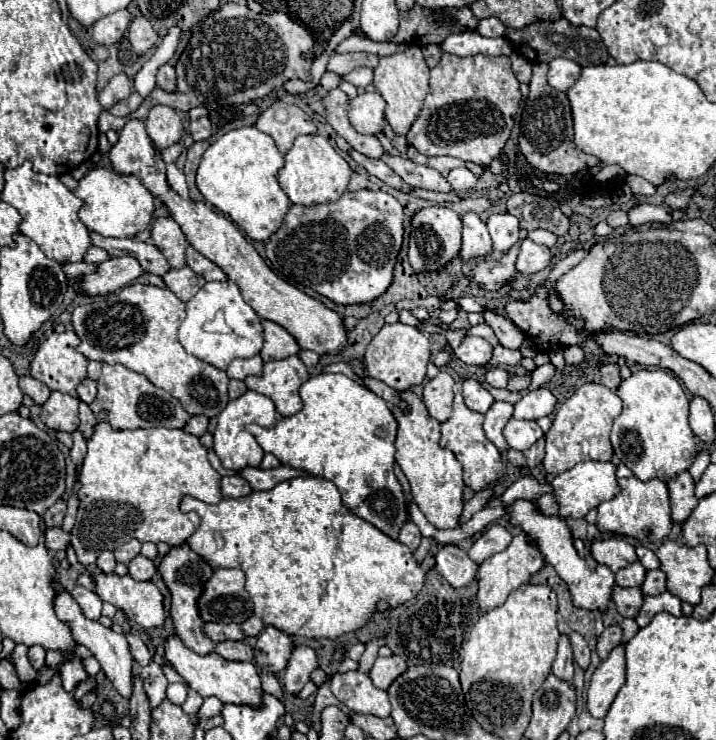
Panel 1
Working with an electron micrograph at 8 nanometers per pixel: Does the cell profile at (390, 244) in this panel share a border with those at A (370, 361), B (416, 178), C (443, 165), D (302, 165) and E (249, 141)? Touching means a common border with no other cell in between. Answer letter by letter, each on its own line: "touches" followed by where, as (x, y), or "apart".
A: apart
B: apart
C: apart
D: touches (319, 203)
E: touches (281, 224)

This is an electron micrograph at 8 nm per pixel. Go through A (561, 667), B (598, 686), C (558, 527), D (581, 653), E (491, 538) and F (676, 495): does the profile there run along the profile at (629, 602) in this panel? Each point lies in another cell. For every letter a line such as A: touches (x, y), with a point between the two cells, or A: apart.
A: apart
B: apart
C: touches (612, 591)
D: apart
E: apart
F: apart

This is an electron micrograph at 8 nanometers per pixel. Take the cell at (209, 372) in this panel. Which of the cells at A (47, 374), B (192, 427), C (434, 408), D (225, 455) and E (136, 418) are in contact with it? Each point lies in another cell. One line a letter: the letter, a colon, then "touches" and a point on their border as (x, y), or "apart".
A: touches (79, 344)
B: touches (201, 415)
C: apart
D: touches (223, 408)
E: touches (150, 382)

